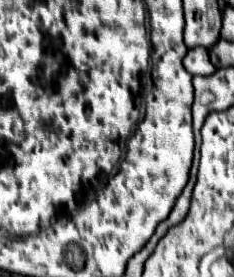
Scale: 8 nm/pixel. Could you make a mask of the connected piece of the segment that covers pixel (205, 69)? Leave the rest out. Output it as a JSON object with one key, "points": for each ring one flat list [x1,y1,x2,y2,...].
{"points":[[195,47,195,49,189,49,185,59,183,59,183,65,185,69,195,77,209,77,213,75,217,69,215,65,209,61,209,51,205,47]]}

